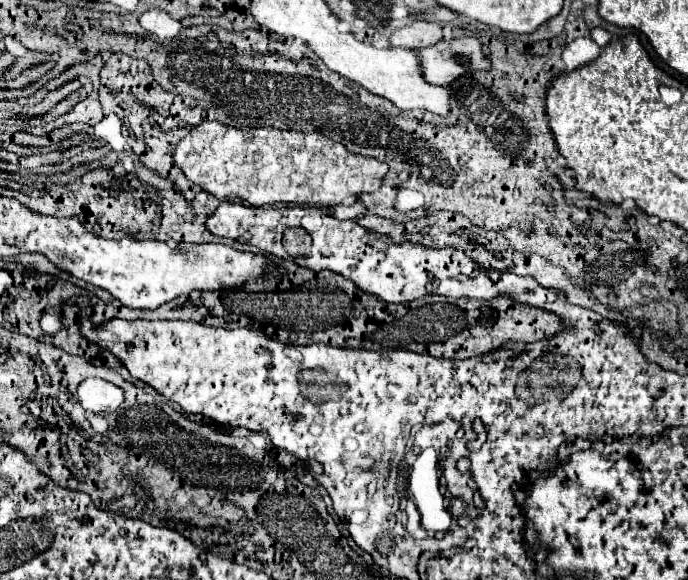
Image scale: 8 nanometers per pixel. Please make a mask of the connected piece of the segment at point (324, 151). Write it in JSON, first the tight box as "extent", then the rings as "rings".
{"extent":[176,122,388,206],"rings":[[[208,122],[194,126],[176,146],[176,164],[184,170],[186,178],[214,194],[220,200],[240,198],[250,206],[274,206],[274,204],[298,204],[298,206],[336,206],[350,196],[364,192],[376,192],[388,174],[388,164],[376,158],[354,154],[340,142],[320,132],[294,132],[280,128],[234,128],[222,122]]]}

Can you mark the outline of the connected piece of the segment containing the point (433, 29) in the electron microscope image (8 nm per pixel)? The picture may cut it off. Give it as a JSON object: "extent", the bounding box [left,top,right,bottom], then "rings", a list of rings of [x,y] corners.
{"extent":[392,20,442,50],"rings":[[[424,20],[406,24],[392,34],[392,46],[402,46],[410,50],[434,46],[440,40],[442,40],[442,26],[436,22],[424,22]]]}

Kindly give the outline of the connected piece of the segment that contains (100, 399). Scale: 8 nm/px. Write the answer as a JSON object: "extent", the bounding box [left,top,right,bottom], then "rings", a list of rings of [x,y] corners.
{"extent":[78,378,124,414],"rings":[[[86,378],[78,386],[78,400],[81,406],[95,414],[114,412],[122,404],[124,390],[102,378]]]}

